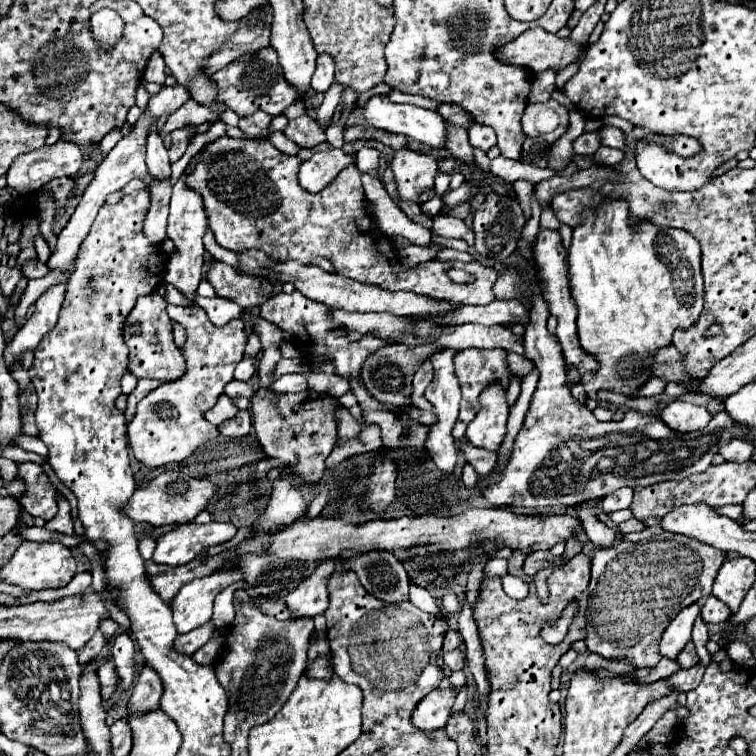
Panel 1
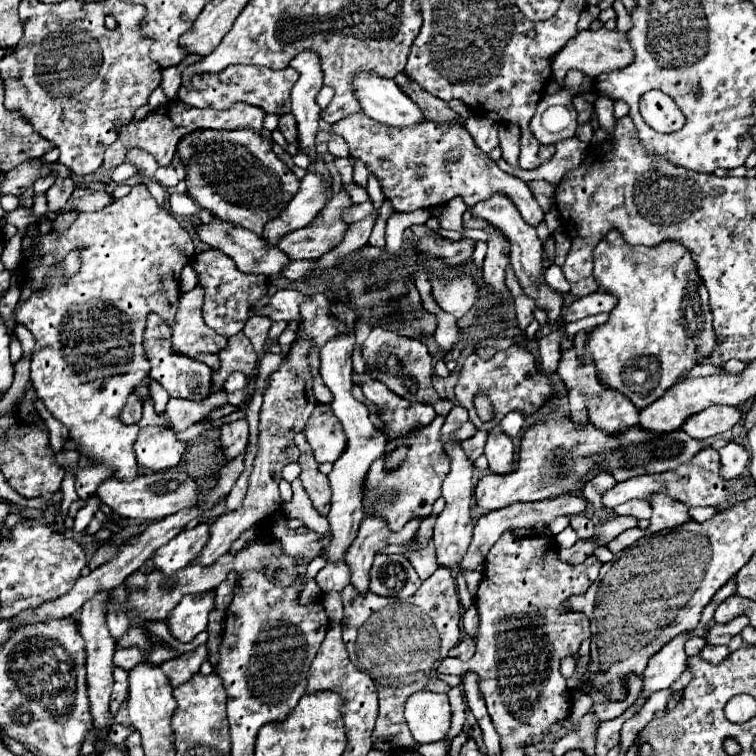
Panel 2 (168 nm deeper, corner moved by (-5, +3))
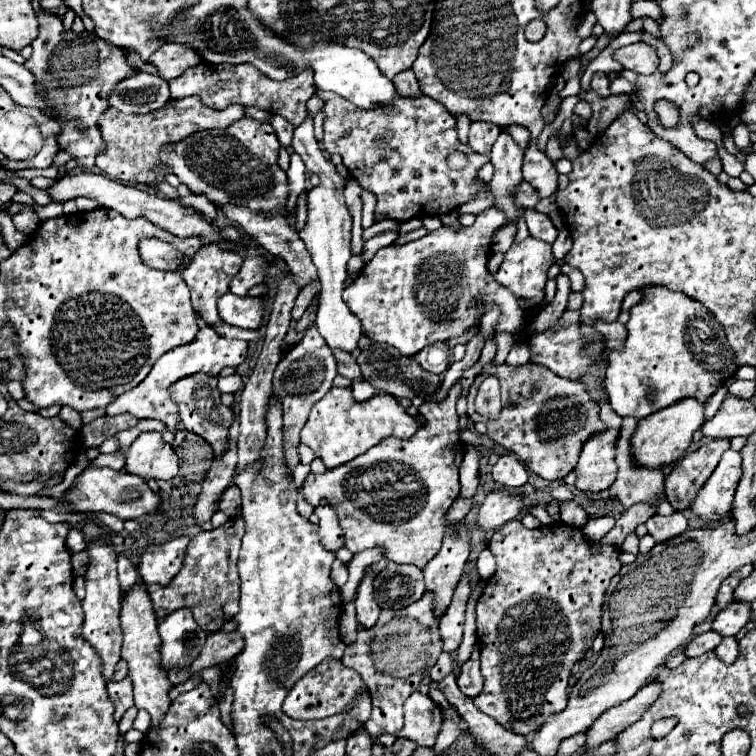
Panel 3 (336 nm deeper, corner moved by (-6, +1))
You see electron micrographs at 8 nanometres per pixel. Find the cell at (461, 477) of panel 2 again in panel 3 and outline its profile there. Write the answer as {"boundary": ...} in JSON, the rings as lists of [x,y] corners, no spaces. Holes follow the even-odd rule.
{"boundary":[[[460,522],[456,528],[448,530],[438,556],[434,556],[424,568],[426,592],[434,596],[434,616],[444,616],[446,604],[450,604],[452,594],[464,574],[468,562],[470,544],[466,524]]]}

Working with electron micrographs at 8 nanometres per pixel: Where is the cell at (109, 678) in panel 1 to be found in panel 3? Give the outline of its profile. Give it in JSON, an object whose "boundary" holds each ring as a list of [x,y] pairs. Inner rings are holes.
{"boundary":[[[124,678],[122,682],[110,682],[108,684],[108,694],[116,706],[116,720],[122,718],[122,714],[134,706],[134,698],[132,698],[132,680]]]}

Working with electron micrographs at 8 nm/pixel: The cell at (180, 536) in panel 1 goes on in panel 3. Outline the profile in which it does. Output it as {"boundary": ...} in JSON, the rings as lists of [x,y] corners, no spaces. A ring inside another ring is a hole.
{"boundary":[[[180,536],[166,544],[146,548],[138,562],[138,572],[144,584],[166,586],[172,580],[172,576],[176,576],[176,572],[182,568],[188,540],[188,536]]]}

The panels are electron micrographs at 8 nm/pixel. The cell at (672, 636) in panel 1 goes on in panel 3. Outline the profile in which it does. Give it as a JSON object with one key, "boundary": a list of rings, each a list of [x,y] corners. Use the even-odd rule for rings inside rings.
{"boundary":[[[650,682],[644,688],[640,688],[640,692],[632,700],[604,712],[604,716],[600,716],[600,720],[596,720],[596,724],[592,724],[592,728],[588,730],[586,748],[582,754],[596,750],[596,746],[600,746],[602,742],[612,740],[612,736],[616,736],[620,728],[628,728],[632,720],[638,720],[642,716],[640,712],[644,712],[644,708],[652,706],[652,700],[656,700],[658,694],[660,694],[660,684]]]}

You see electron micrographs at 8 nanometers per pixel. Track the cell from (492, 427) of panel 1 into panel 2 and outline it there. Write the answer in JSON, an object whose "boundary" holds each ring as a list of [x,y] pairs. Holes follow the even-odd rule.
{"boundary":[[[499,424],[493,430],[489,430],[487,442],[485,442],[485,456],[489,460],[489,470],[493,474],[503,474],[513,470],[515,446],[511,438],[501,430]]]}

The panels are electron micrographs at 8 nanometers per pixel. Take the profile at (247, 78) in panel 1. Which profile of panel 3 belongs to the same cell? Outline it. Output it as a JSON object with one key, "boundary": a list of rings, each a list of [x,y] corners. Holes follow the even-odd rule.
{"boundary":[[[200,62],[198,66],[184,72],[184,76],[172,80],[170,92],[172,92],[174,100],[188,98],[188,96],[200,96],[204,100],[204,104],[214,110],[222,110],[230,104],[256,106],[256,108],[262,108],[270,114],[284,116],[292,126],[300,126],[308,116],[306,102],[316,94],[316,86],[314,86],[312,70],[306,70],[300,76],[288,78],[284,82],[274,82],[274,80],[268,80],[268,76],[256,72],[256,68],[252,68],[252,66],[242,66],[242,64],[238,64],[238,66],[228,66],[228,64],[212,66],[212,64]]]}

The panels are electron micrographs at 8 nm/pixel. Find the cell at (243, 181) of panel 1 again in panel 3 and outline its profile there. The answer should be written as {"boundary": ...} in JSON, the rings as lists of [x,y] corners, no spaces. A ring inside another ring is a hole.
{"boundary":[[[240,118],[228,128],[196,132],[186,140],[160,150],[160,162],[170,168],[194,194],[204,194],[214,204],[240,204],[254,212],[278,212],[280,204],[272,194],[272,172],[278,168],[280,142],[268,122]]]}

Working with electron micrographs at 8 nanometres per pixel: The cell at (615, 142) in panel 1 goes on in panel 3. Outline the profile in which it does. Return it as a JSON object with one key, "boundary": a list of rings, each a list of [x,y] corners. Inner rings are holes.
{"boundary":[[[596,72],[596,74],[592,76],[590,88],[592,88],[596,94],[600,94],[600,96],[608,96],[608,94],[610,94],[610,80],[608,80],[608,76],[606,76],[604,72]]]}

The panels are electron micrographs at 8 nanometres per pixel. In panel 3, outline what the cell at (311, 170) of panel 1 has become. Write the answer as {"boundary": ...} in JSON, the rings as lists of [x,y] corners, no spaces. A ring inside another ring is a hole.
{"boundary":[[[248,248],[248,256],[240,268],[240,272],[230,282],[230,292],[236,296],[246,296],[248,290],[256,284],[262,284],[266,278],[266,262],[258,254],[258,248]]]}

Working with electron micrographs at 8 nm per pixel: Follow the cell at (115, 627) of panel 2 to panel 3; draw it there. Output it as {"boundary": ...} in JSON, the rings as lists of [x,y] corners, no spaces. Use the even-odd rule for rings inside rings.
{"boundary":[[[122,554],[118,556],[118,578],[120,578],[120,586],[122,586],[122,592],[126,592],[128,588],[132,588],[138,580],[138,572],[136,572],[136,566]]]}

